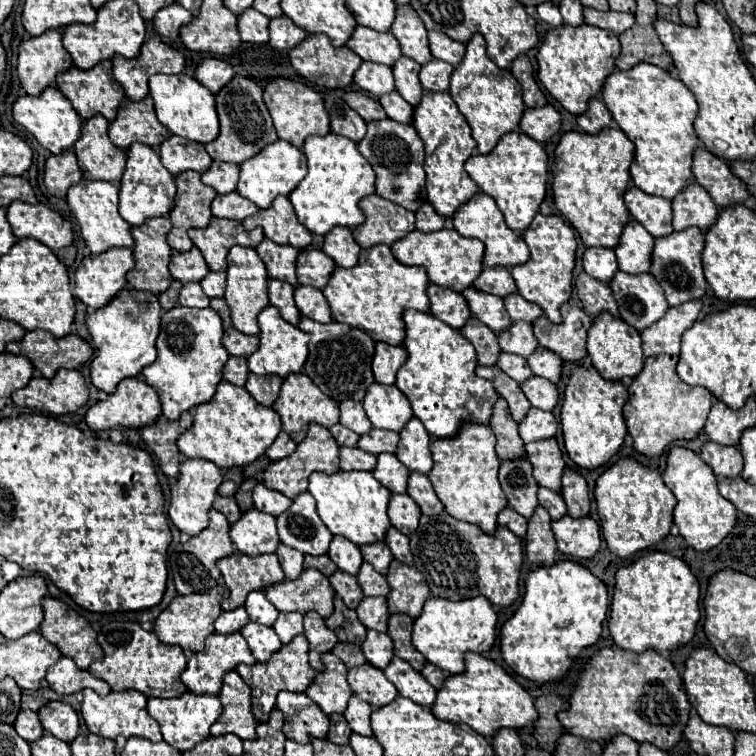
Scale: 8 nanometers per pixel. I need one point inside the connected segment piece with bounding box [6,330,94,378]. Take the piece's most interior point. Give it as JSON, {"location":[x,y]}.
{"location":[48,354]}

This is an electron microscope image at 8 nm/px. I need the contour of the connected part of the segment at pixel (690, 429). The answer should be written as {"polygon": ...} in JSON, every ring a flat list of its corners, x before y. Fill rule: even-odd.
{"polygon":[[658,354,644,362,644,370,630,384,630,402,624,406,626,426,634,438,634,448,648,456,658,458,678,440,694,440,704,428,714,396,702,386,686,386,676,374,678,356]]}

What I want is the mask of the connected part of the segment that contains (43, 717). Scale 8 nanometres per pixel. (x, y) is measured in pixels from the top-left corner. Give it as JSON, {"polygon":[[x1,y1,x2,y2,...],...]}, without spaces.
{"polygon":[[48,702,46,706,40,708,38,716,40,716,40,722,42,722,44,730,50,732,52,736,60,738,62,742,72,744,72,740,78,736,80,720,78,720,76,710,70,704]]}

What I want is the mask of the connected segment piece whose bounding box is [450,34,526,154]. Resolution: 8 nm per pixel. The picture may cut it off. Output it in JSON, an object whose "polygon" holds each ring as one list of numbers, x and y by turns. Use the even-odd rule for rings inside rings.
{"polygon":[[474,34,470,42,466,44,466,56,458,68,454,68,450,78,450,96,454,98,458,110,468,118,468,124,472,128,472,136,478,142,480,154,490,154,498,140,514,132,520,124,520,118,526,110,520,84,510,74,510,70,498,68,488,56,486,56,486,42,480,34]]}

